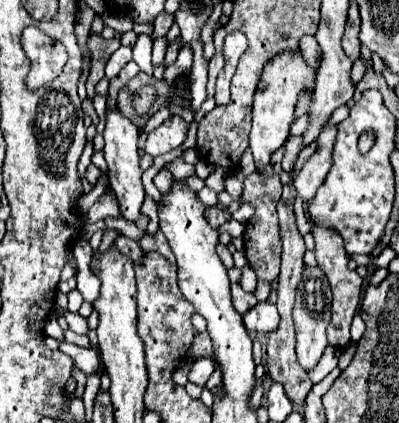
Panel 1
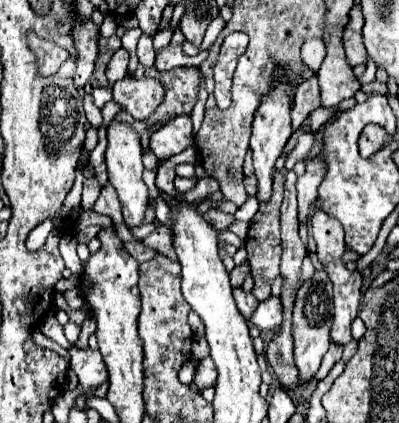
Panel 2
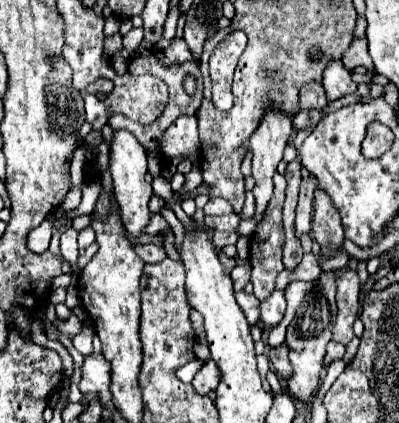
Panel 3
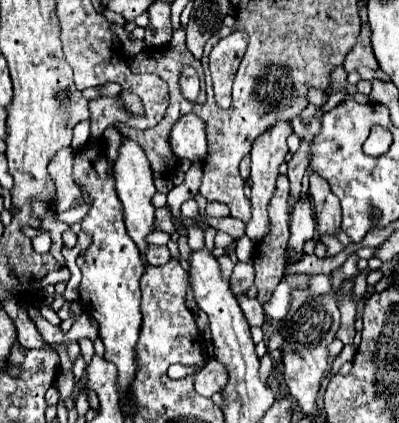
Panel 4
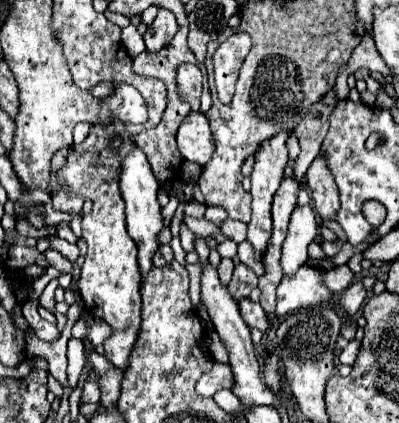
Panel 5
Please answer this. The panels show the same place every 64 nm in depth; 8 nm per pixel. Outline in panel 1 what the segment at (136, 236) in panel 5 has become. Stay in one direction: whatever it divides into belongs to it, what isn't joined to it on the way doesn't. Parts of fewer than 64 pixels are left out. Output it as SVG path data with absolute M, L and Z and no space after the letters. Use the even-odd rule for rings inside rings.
M110 110L106 116L106 130L104 130L104 158L108 164L108 180L112 190L116 192L118 204L120 204L120 214L130 220L136 222L140 218L140 208L144 202L144 186L142 186L142 168L138 164L138 128L124 118L118 110Z

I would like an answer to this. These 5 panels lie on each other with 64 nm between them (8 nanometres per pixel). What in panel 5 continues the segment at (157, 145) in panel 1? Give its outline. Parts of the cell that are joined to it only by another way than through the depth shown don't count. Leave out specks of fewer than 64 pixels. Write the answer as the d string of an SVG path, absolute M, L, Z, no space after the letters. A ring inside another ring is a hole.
M190 112L182 122L182 126L178 128L176 138L178 138L178 150L184 156L184 160L196 162L200 166L212 160L216 144L212 144L212 132L202 112Z

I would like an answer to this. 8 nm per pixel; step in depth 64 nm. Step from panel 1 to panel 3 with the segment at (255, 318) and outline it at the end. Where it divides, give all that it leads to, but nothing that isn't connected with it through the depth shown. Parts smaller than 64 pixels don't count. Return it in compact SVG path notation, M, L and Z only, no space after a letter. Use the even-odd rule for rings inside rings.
M274 290L262 304L260 304L260 318L264 324L276 326L286 310L286 300L284 300L284 290Z

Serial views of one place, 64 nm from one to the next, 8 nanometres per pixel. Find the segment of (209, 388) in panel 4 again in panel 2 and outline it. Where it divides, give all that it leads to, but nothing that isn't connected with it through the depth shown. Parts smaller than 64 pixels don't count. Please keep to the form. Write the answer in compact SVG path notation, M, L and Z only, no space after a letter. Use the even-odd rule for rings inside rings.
M204 358L200 360L198 368L196 368L196 374L194 374L194 384L198 386L198 390L206 390L206 388L212 388L216 384L216 366L212 364L212 358Z

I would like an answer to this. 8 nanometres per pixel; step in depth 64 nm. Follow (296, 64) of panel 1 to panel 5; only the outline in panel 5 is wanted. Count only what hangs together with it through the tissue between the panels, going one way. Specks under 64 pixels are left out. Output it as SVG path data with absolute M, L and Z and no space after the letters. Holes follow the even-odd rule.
M280 132L278 136L274 136L270 142L266 142L260 152L256 152L256 164L254 164L254 172L252 172L252 220L248 224L248 242L254 248L256 260L262 262L264 252L268 248L268 240L272 236L272 198L284 178L284 168L288 164L288 150L286 150L286 132Z

